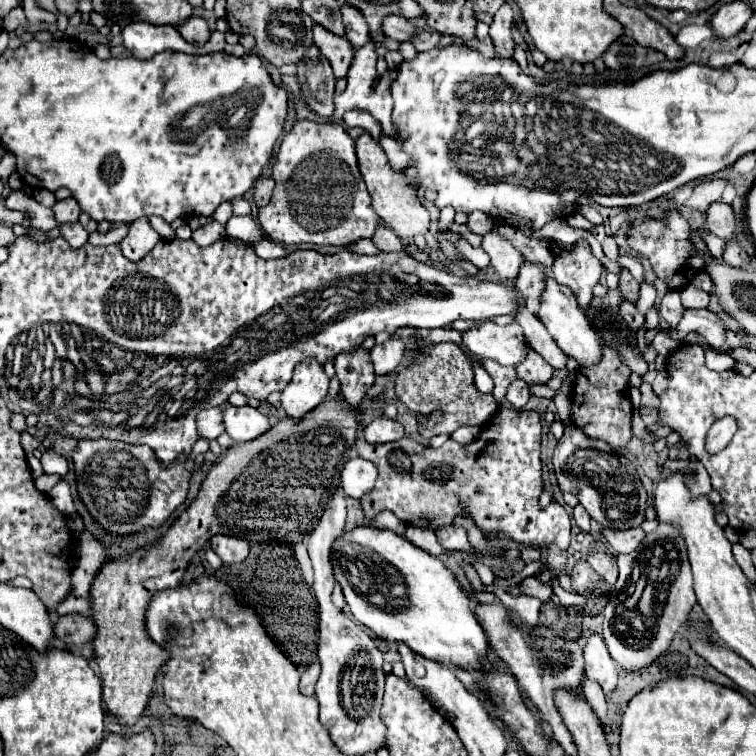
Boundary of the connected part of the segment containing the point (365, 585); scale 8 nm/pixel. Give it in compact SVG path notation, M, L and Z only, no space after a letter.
M355 526L353 530L347 530L343 532L335 542L333 542L333 548L331 548L331 564L333 564L333 572L335 572L335 580L341 584L341 590L343 590L343 596L355 616L355 620L363 626L367 626L369 630L373 630L381 640L389 640L389 642L405 642L411 650L415 650L417 654L425 656L427 660L433 660L433 662L439 662L443 666L449 666L449 668L455 668L455 666L461 666L465 670L479 670L483 666L483 660L479 658L479 654L487 654L487 636L483 634L473 610L471 610L471 602L469 598L461 592L461 586L459 582L451 576L451 572L443 566L443 562L431 554L427 554L425 550L417 548L415 544L411 544L405 536L401 534L395 534L391 530L381 530L381 528L373 528L373 526Z

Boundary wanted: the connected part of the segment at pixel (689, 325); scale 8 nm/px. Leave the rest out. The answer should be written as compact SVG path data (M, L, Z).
M707 308L685 310L681 322L675 328L669 328L667 336L671 340L679 340L681 342L689 332L699 332L711 344L711 348L717 350L717 352L721 352L721 354L727 354L727 352L733 350L729 346L729 342L725 340L727 328L725 328L721 316L709 312Z

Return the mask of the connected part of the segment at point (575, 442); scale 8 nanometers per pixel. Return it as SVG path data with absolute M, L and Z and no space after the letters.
M565 428L553 452L553 468L561 492L577 490L575 496L587 514L601 526L635 528L645 520L647 492L627 448L613 448L603 440L585 436L579 428Z

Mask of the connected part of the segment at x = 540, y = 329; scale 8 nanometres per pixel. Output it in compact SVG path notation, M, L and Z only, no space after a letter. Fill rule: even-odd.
M523 310L523 312L519 312L519 314L515 316L515 320L523 326L531 348L533 348L545 362L549 362L555 370L561 370L561 368L567 366L567 356L565 356L565 352L557 346L557 342L551 338L551 334L547 332L547 328L543 326L543 322L541 322L535 314Z

